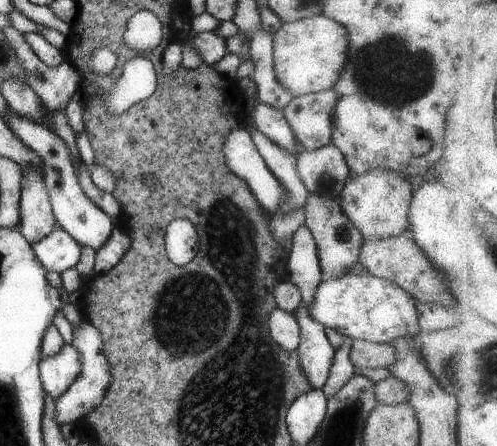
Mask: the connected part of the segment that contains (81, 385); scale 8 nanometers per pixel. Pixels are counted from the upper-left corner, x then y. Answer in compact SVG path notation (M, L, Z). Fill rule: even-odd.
M60 310L52 317L51 324L56 327L63 343L72 345L78 353L80 353L80 374L75 381L72 381L70 387L58 397L54 399L54 413L52 413L52 421L58 426L64 424L72 424L82 420L84 415L88 415L92 409L96 409L108 389L108 385L112 383L112 375L110 375L110 365L104 356L102 350L102 339L98 329L93 327L89 322L83 320L78 327L72 327Z

